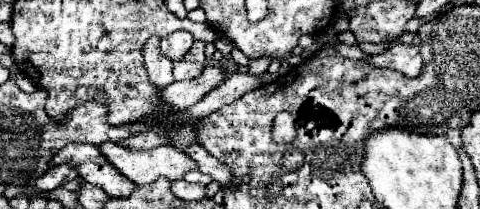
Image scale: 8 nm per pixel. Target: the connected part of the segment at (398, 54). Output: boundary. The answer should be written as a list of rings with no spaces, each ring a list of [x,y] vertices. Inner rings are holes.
[[[394,45],[386,53],[372,55],[368,61],[376,67],[388,67],[388,69],[400,71],[406,77],[418,77],[422,69],[420,47],[416,45]]]

